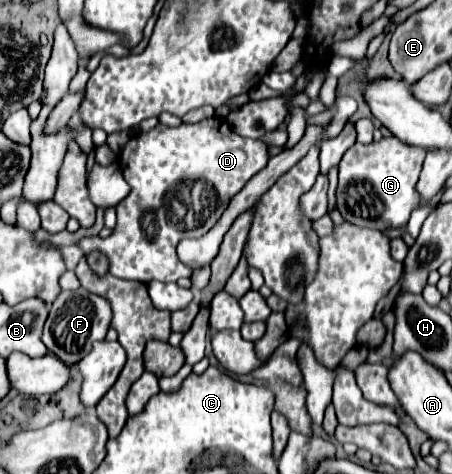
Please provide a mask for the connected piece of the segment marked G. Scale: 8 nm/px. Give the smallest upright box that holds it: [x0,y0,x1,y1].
[338,136,424,230]

